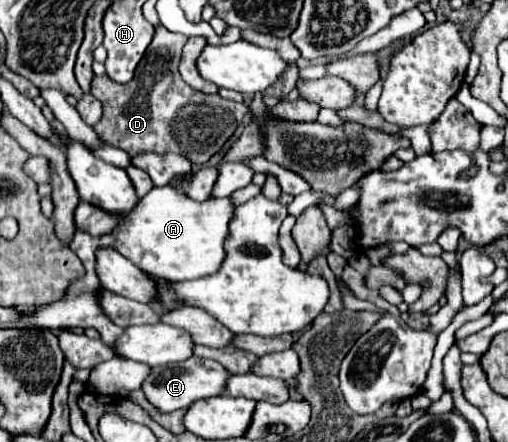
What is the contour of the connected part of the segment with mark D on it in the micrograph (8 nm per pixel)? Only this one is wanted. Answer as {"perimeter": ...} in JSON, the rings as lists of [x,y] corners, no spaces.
{"perimeter":[[[158,26],[154,40],[130,82],[118,84],[108,76],[96,76],[92,80],[90,92],[104,106],[102,120],[94,126],[102,140],[126,150],[130,156],[144,152],[182,154],[194,166],[204,166],[226,144],[250,110],[248,106],[224,100],[218,94],[208,96],[192,90],[182,80],[178,62],[186,40],[186,36],[172,34],[164,26]]]}

